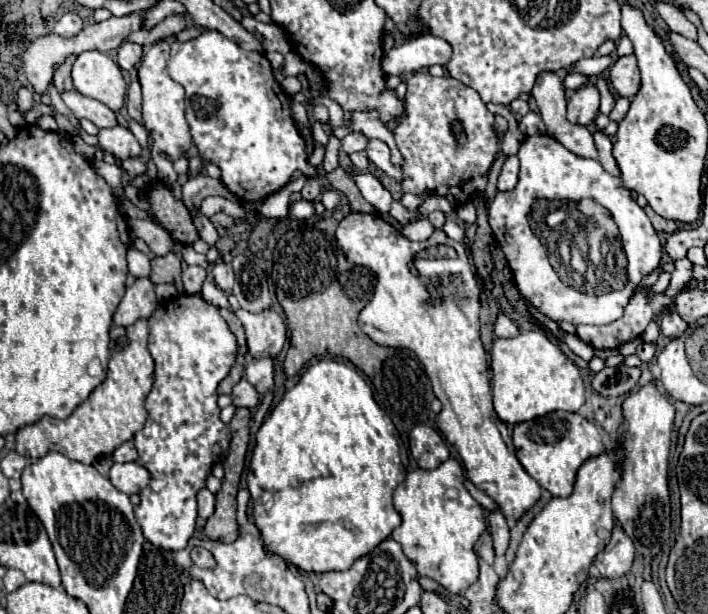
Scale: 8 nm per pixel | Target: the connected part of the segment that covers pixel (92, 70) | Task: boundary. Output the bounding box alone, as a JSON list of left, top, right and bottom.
[72,52,126,112]

